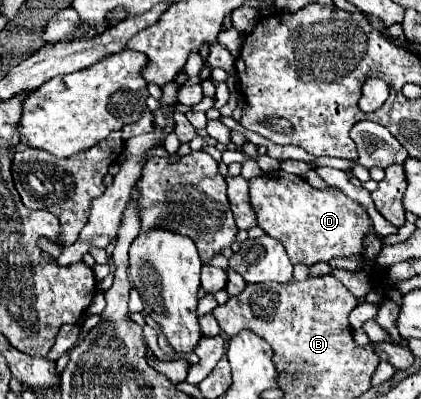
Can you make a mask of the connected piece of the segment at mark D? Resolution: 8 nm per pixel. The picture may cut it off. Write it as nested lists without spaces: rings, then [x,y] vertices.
[[[283,170],[249,180],[249,204],[255,210],[257,226],[285,246],[291,264],[313,266],[333,258],[357,256],[363,252],[367,234],[377,234],[367,210],[359,202],[333,186],[317,190],[305,178]]]

